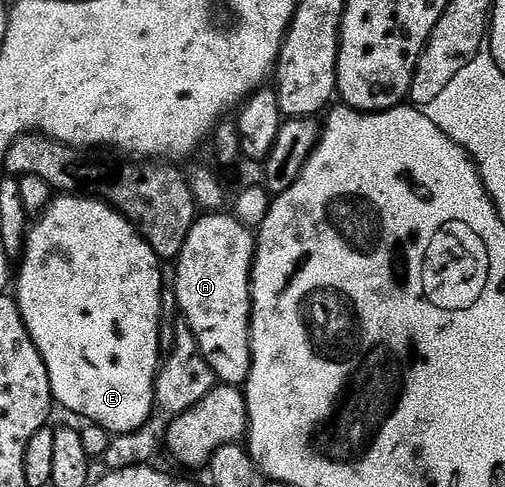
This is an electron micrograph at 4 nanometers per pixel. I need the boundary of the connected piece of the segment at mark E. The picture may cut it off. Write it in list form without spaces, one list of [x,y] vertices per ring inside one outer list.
[[[59,194],[47,209],[45,215],[37,220],[38,223],[29,228],[24,256],[21,258],[22,272],[17,272],[16,287],[18,283],[18,295],[16,302],[24,325],[48,369],[50,378],[50,394],[55,400],[58,399],[70,411],[75,411],[78,415],[86,418],[87,424],[95,427],[102,427],[110,432],[111,436],[131,434],[140,430],[156,411],[156,396],[154,385],[158,381],[160,370],[160,323],[161,323],[161,267],[158,254],[144,241],[144,237],[133,227],[109,203],[102,202],[101,199],[92,199],[82,195]]]

